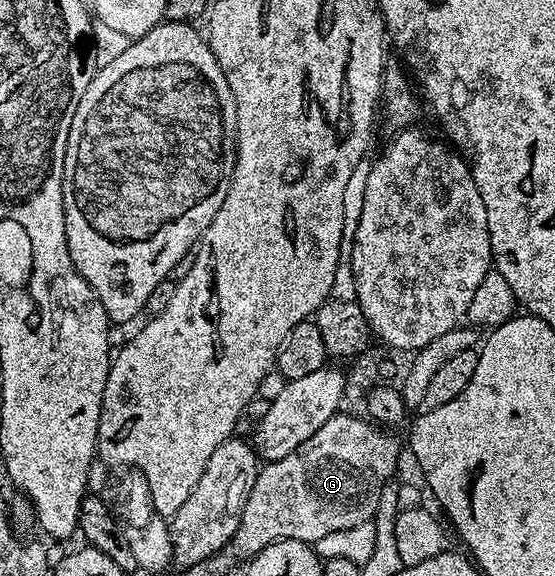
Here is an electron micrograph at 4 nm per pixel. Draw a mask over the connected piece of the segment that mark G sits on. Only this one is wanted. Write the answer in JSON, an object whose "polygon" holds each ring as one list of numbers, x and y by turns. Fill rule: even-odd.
{"polygon":[[338,411,326,419,326,423,322,423,322,427,318,427,318,431,314,431,306,443,290,451,290,455,282,455,282,459,267,462,257,472,256,482,244,501,238,531,234,531,230,542,234,556,251,559,275,541,314,543,318,539,326,539,326,535,334,535,334,531,347,531,349,527,366,525,373,520,382,487,397,476,396,464,400,461,402,441,392,434,395,432,385,431,379,424,369,423,363,416,351,417,344,412]]}

